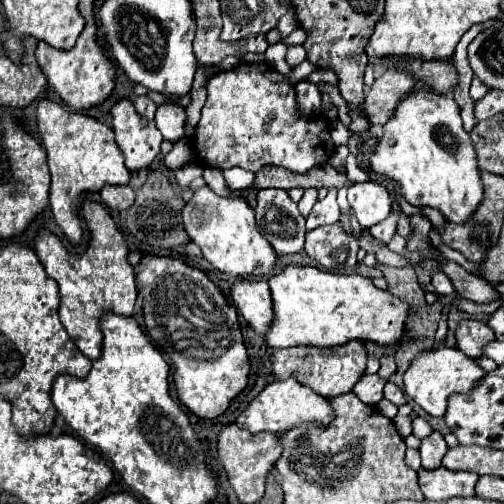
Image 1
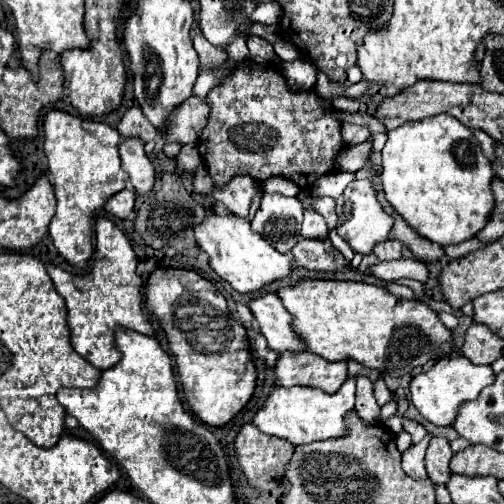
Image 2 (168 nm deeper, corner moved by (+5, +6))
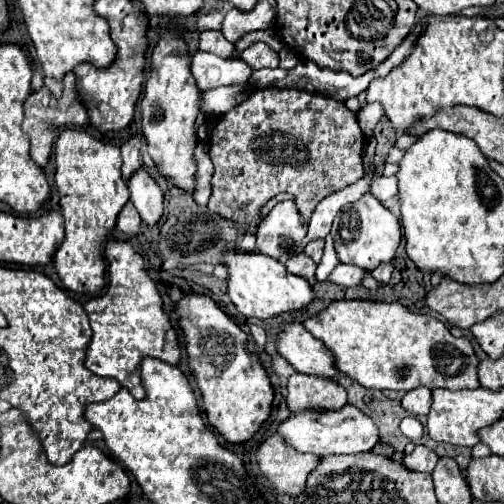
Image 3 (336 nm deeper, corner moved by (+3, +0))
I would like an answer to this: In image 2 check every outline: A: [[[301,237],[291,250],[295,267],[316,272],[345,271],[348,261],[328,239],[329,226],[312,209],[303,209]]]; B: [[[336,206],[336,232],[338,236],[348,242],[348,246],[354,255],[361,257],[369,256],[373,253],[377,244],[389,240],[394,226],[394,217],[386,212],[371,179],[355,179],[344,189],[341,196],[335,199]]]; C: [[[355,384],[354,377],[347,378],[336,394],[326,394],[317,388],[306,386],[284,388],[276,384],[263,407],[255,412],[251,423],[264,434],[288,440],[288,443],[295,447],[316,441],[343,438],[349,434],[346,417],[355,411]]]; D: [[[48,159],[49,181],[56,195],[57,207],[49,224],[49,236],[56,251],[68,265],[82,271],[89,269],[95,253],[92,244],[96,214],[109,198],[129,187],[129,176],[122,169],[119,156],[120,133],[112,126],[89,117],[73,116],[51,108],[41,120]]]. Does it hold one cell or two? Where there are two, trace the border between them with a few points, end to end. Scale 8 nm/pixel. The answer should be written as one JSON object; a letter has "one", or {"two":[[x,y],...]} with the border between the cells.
{"A":{"two":[[300,237],[314,239],[327,239]]},"B":"one","C":"one","D":"one"}

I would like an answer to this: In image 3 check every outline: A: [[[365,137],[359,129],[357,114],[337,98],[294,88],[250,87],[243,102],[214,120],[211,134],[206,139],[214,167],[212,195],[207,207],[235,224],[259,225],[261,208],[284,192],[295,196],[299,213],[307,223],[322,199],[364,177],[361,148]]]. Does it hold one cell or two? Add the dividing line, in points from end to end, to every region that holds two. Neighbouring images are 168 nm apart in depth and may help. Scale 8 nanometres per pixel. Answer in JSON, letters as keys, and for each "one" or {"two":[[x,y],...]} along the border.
{"A":"one"}

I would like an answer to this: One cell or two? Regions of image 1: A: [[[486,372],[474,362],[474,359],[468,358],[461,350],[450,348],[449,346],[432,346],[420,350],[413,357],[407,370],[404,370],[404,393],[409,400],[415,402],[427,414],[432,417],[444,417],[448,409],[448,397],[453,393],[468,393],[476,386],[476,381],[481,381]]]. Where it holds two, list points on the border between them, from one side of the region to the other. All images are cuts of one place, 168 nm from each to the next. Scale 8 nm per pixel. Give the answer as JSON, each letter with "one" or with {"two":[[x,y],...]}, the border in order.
{"A":"one"}

